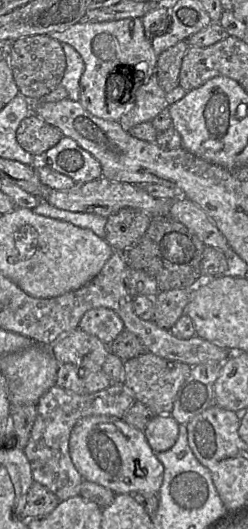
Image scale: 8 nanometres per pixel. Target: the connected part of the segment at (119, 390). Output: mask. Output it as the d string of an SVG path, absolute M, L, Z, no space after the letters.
M112 383L108 388L79 395L59 386L51 387L37 404L37 418L24 453L30 463L35 482L53 492L60 501L80 495L83 477L74 466L69 450L70 435L75 425L90 416L111 416L123 419L135 398L124 384Z

